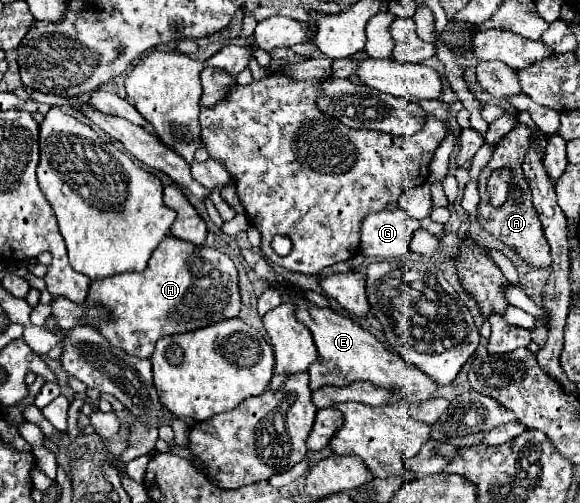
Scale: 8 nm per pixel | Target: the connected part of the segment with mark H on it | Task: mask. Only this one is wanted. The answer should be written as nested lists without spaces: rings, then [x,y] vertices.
[[[167,236],[151,254],[149,266],[143,272],[129,272],[93,282],[87,300],[81,306],[73,306],[67,298],[55,296],[51,302],[51,314],[59,326],[57,336],[63,340],[65,330],[81,324],[79,316],[87,306],[103,304],[111,308],[113,320],[99,324],[97,330],[117,348],[137,358],[149,358],[155,350],[155,342],[163,336],[205,328],[215,322],[237,318],[241,310],[239,274],[233,260],[207,246],[193,246]]]

